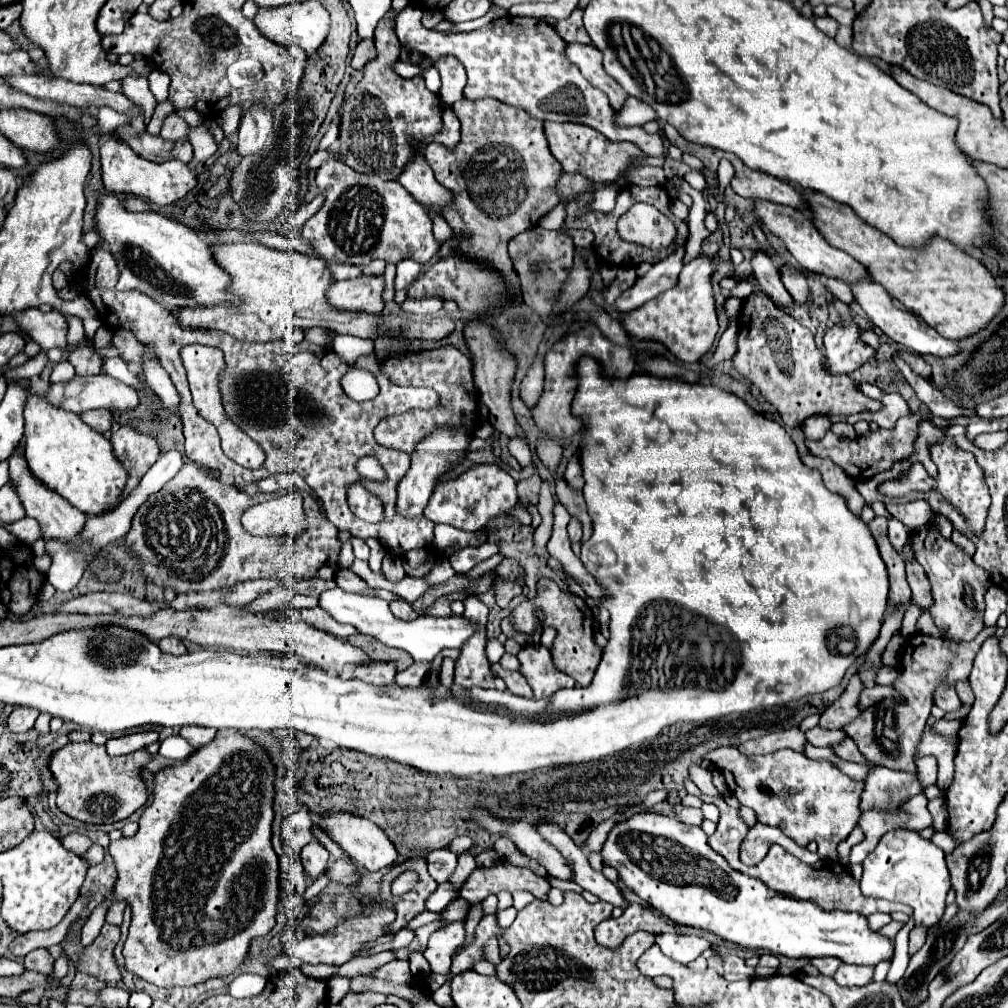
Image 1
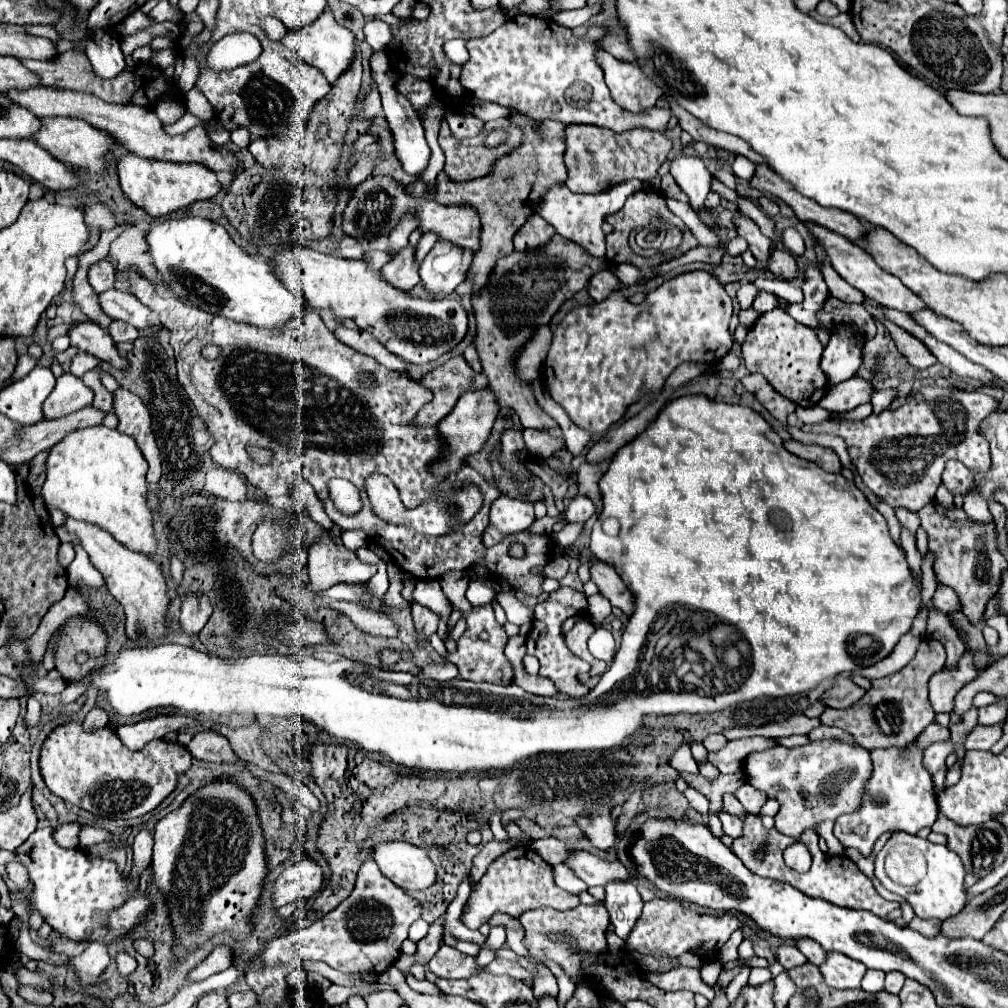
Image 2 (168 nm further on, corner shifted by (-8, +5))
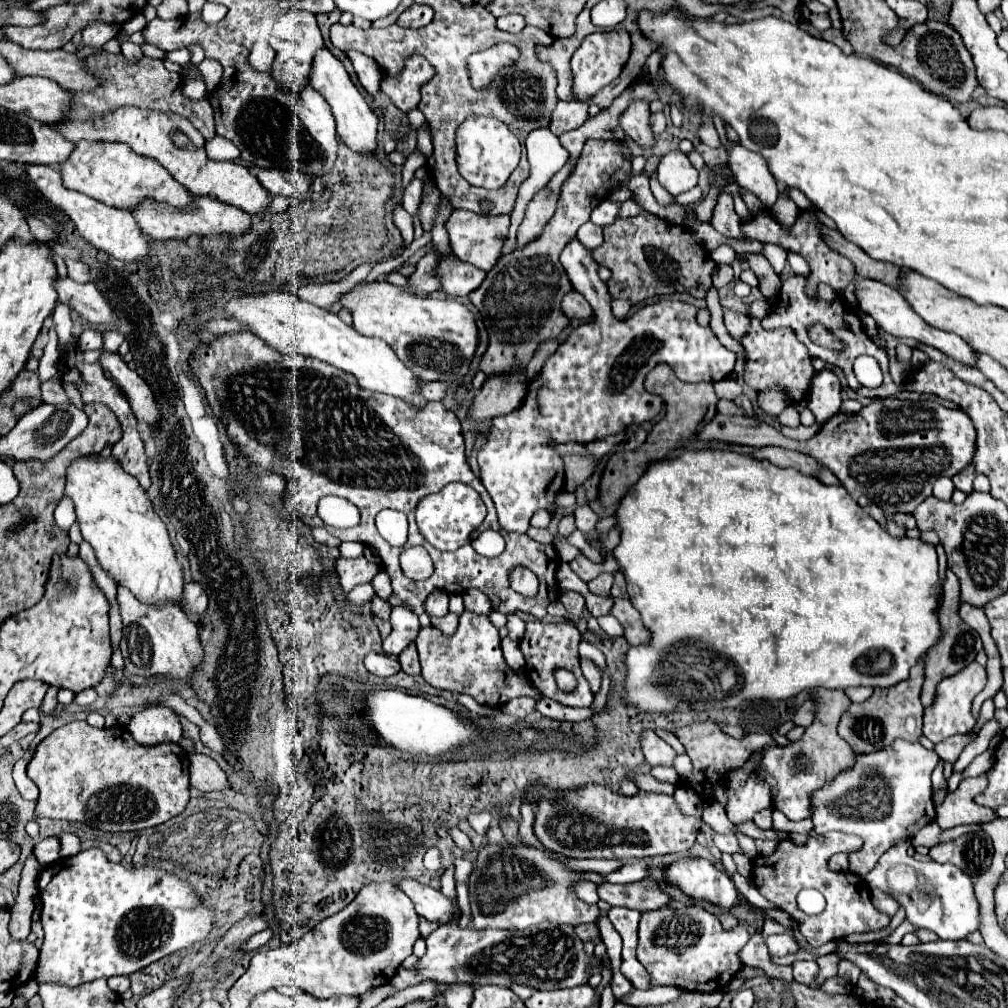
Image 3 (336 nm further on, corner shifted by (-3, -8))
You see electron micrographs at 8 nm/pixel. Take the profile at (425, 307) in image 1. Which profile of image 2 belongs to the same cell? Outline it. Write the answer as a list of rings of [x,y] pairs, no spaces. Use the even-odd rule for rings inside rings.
[[[436,242],[420,266],[420,284],[430,294],[448,296],[460,282],[464,282],[470,262],[470,250],[448,242]]]

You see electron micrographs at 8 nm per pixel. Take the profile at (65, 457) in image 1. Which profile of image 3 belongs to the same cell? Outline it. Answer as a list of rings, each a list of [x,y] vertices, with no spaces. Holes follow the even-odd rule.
[[[99,455],[75,461],[67,469],[65,497],[69,497],[75,503],[75,513],[81,525],[83,539],[93,545],[99,565],[117,585],[123,585],[125,589],[135,593],[135,597],[139,597],[139,601],[145,605],[183,605],[183,567],[177,561],[167,525],[155,513],[145,489],[129,473],[125,473],[125,469],[119,463],[111,461],[111,457],[99,459]]]

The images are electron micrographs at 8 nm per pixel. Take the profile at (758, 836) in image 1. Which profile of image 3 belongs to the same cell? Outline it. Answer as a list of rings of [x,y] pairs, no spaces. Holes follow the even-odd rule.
[[[767,807],[767,809],[763,809],[761,813],[757,813],[757,815],[753,817],[753,821],[755,821],[761,829],[771,829],[771,831],[775,831],[775,827],[773,827],[773,819],[771,819],[771,813],[773,813],[773,809]]]

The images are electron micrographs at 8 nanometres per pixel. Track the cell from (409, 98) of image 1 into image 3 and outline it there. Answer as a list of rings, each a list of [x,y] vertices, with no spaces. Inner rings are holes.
[[[409,57],[399,73],[399,77],[385,77],[381,81],[381,91],[391,97],[391,101],[403,111],[409,113],[417,109],[421,99],[421,85],[429,83],[435,75],[433,65],[425,57]]]

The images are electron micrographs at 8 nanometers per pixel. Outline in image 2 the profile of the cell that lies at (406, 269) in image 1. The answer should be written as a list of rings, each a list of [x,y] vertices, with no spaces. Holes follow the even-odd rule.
[[[428,234],[428,236],[422,236],[420,238],[420,242],[418,242],[418,246],[416,246],[416,254],[414,254],[414,262],[420,266],[422,264],[422,260],[424,260],[424,256],[432,250],[432,246],[436,244],[436,236],[432,236],[432,234]]]

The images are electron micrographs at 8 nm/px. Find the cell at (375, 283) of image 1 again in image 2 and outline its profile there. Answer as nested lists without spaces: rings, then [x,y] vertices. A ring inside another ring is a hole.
[[[406,246],[406,248],[404,248],[402,252],[398,252],[388,264],[382,266],[380,276],[382,276],[390,286],[394,286],[396,290],[410,292],[410,290],[420,282],[418,266],[414,264],[412,256],[414,256],[414,246]]]

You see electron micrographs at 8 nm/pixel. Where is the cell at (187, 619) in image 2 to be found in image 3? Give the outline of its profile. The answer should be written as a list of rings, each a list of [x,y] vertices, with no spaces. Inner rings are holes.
[[[189,581],[185,585],[185,605],[183,611],[191,617],[197,619],[199,615],[203,615],[207,609],[207,593],[203,591],[203,587],[195,581]]]

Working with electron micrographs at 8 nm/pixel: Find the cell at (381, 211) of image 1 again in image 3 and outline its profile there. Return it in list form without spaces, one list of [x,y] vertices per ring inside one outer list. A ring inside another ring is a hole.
[[[455,209],[447,221],[447,233],[451,241],[451,249],[461,261],[467,261],[483,271],[489,271],[501,257],[503,243],[507,241],[509,235],[509,215],[501,217],[481,217],[465,209]]]

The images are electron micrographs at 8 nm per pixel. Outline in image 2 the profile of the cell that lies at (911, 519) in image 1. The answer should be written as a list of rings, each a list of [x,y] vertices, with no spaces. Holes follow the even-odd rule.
[[[924,386],[908,404],[894,412],[884,410],[880,416],[868,416],[860,422],[824,420],[820,424],[804,424],[802,430],[842,436],[850,460],[864,484],[888,506],[918,512],[934,502],[946,460],[958,460],[980,474],[990,470],[990,450],[982,448],[986,442],[980,442],[978,426],[996,408],[1000,408],[1000,402],[982,392]]]

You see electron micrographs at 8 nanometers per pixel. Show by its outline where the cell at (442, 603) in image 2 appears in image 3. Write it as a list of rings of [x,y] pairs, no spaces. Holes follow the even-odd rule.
[[[433,591],[429,597],[427,597],[427,603],[425,603],[425,611],[427,615],[437,615],[437,617],[443,617],[449,613],[449,593],[447,591]]]

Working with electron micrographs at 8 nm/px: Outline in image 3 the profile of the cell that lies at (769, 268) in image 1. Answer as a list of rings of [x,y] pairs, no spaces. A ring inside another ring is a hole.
[[[721,193],[717,197],[717,205],[713,209],[713,215],[709,223],[727,237],[743,237],[741,233],[741,219],[737,217],[733,209],[733,197],[729,193]]]

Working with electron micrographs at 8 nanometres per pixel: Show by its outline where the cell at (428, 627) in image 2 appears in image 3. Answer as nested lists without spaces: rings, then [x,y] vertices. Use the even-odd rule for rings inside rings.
[[[415,643],[409,645],[409,649],[405,649],[405,651],[399,655],[399,663],[401,663],[401,669],[403,669],[407,675],[419,675],[419,673],[421,673],[421,665],[419,665],[419,657],[417,657]]]

